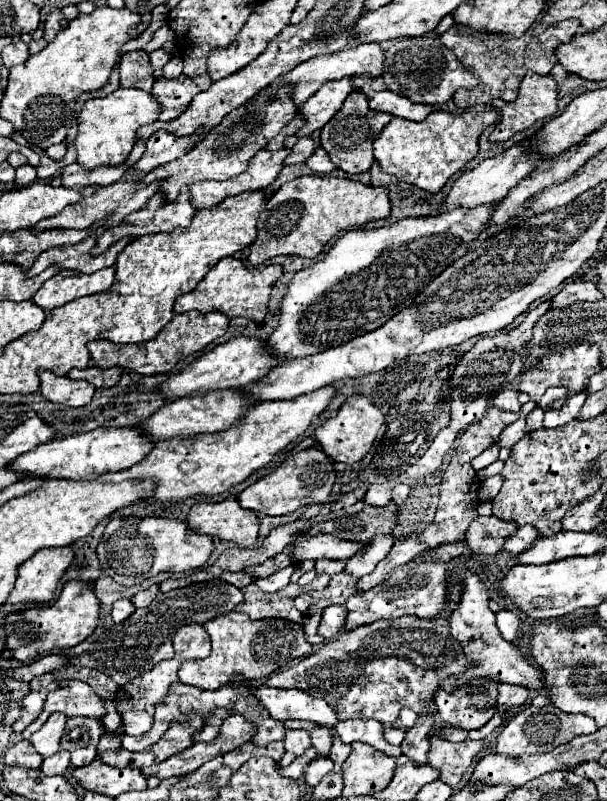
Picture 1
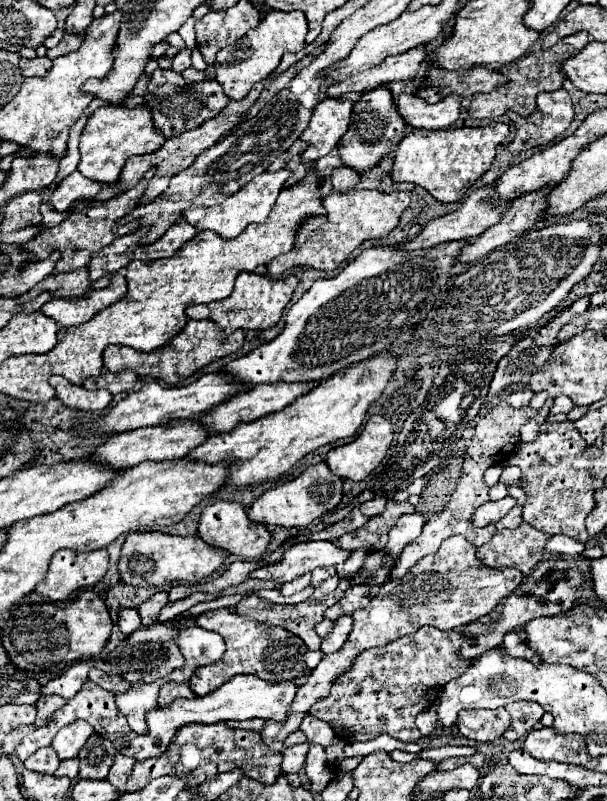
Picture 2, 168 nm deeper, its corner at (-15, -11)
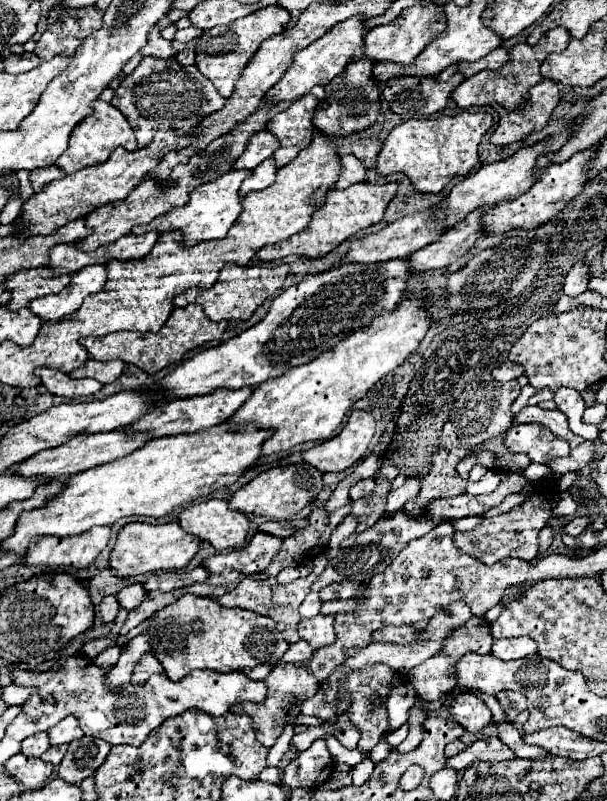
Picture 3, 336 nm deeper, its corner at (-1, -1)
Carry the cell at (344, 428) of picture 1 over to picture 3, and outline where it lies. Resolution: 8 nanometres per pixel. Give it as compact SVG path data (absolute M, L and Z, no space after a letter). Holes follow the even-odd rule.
M354 410L338 436L302 452L302 460L322 474L342 472L366 456L374 428L376 422L368 412Z

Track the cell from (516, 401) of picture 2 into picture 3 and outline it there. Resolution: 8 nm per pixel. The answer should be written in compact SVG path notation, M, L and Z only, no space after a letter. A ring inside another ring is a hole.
M506 360L504 364L500 364L500 366L494 370L494 378L496 378L498 382L508 382L508 380L518 378L522 372L524 372L524 370L522 370L522 366L518 366L516 362Z

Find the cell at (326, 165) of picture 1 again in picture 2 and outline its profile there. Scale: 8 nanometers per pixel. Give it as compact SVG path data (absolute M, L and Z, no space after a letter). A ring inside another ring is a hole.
M340 166L340 168L334 168L332 174L330 174L330 182L334 186L336 192L348 192L352 190L360 180L360 174L348 166Z

